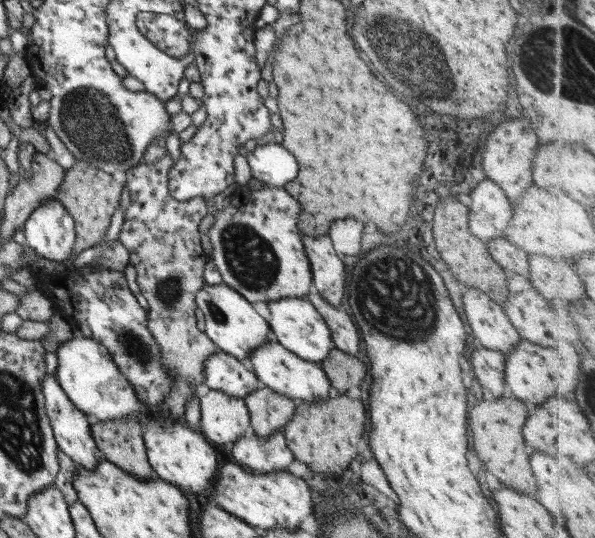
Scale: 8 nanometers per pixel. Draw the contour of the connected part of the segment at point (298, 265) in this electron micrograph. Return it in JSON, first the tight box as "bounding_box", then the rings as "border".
{"bounding_box":[207,189,312,302],"border":[[[284,189],[251,191],[250,202],[240,206],[228,205],[216,210],[213,224],[207,231],[211,256],[222,277],[222,284],[233,288],[251,302],[274,301],[285,298],[305,298],[312,288],[312,279],[302,246],[302,234],[297,227],[300,204]]]}

